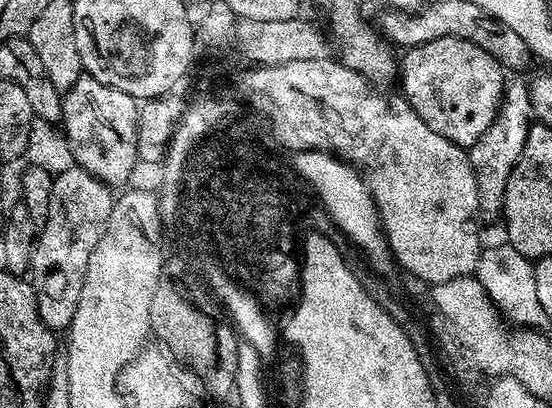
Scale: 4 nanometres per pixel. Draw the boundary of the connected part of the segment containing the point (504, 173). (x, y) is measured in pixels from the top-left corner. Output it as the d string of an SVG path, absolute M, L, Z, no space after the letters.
M520 77L509 78L504 85L504 95L501 97L495 121L468 151L468 159L472 163L478 185L479 214L483 218L484 215L488 219L494 218L495 215L497 218L503 212L506 181L510 181L510 173L518 157L522 157L522 145L526 145L526 133L532 122L530 89L527 82L523 78L520 80Z

